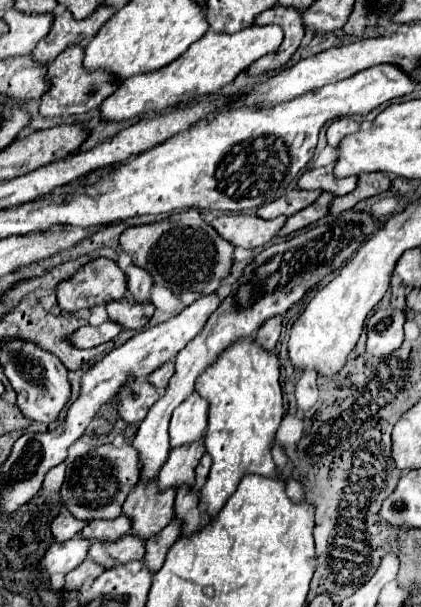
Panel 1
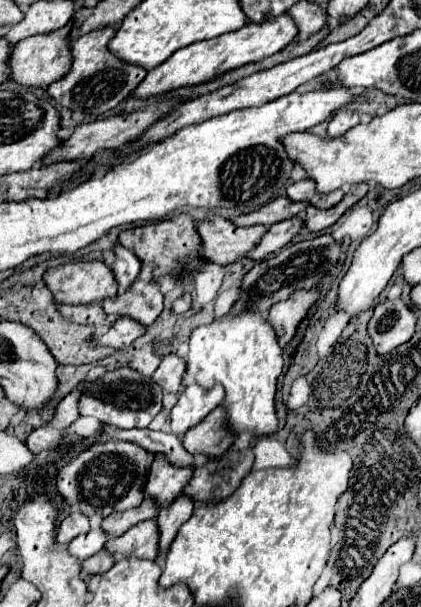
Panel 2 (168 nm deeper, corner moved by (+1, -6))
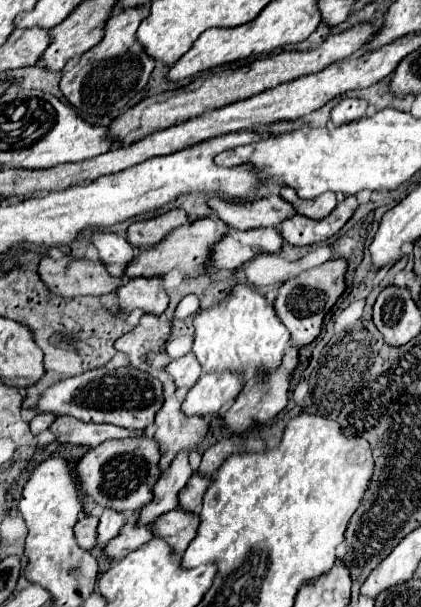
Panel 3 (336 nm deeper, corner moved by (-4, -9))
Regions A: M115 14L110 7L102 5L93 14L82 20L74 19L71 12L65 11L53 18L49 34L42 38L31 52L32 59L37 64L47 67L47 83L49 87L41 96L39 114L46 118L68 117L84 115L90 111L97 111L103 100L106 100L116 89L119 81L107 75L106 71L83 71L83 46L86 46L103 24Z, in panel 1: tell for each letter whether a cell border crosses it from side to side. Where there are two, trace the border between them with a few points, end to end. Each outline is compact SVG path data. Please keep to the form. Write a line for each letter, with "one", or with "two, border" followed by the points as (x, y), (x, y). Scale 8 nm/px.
A: two, border (82, 46), (77, 44), (67, 47), (52, 59), (47, 66)

